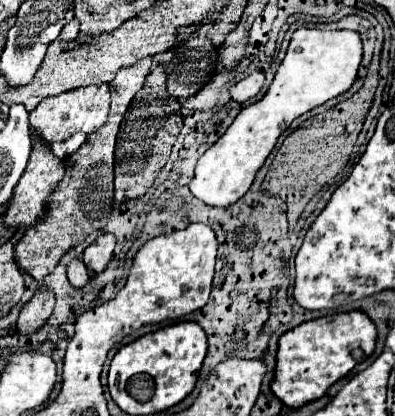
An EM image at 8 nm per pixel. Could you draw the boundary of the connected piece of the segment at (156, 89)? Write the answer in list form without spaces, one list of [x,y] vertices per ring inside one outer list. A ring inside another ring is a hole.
[[[156,65],[146,77],[144,87],[136,93],[132,105],[128,107],[124,121],[120,125],[118,143],[116,143],[116,201],[128,201],[142,197],[158,177],[160,169],[166,165],[170,151],[180,135],[182,115],[178,99],[166,93],[166,73],[162,65]]]

